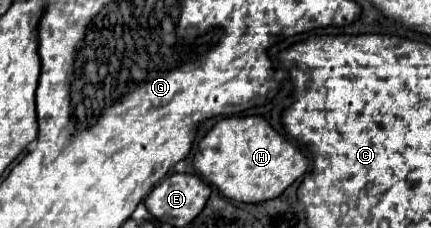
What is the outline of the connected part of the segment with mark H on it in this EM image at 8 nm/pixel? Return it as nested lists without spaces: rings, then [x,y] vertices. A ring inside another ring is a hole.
[[[234,115],[216,121],[216,125],[198,141],[192,163],[206,183],[216,185],[226,199],[240,203],[274,199],[308,169],[308,159],[300,147],[274,131],[260,115]]]

